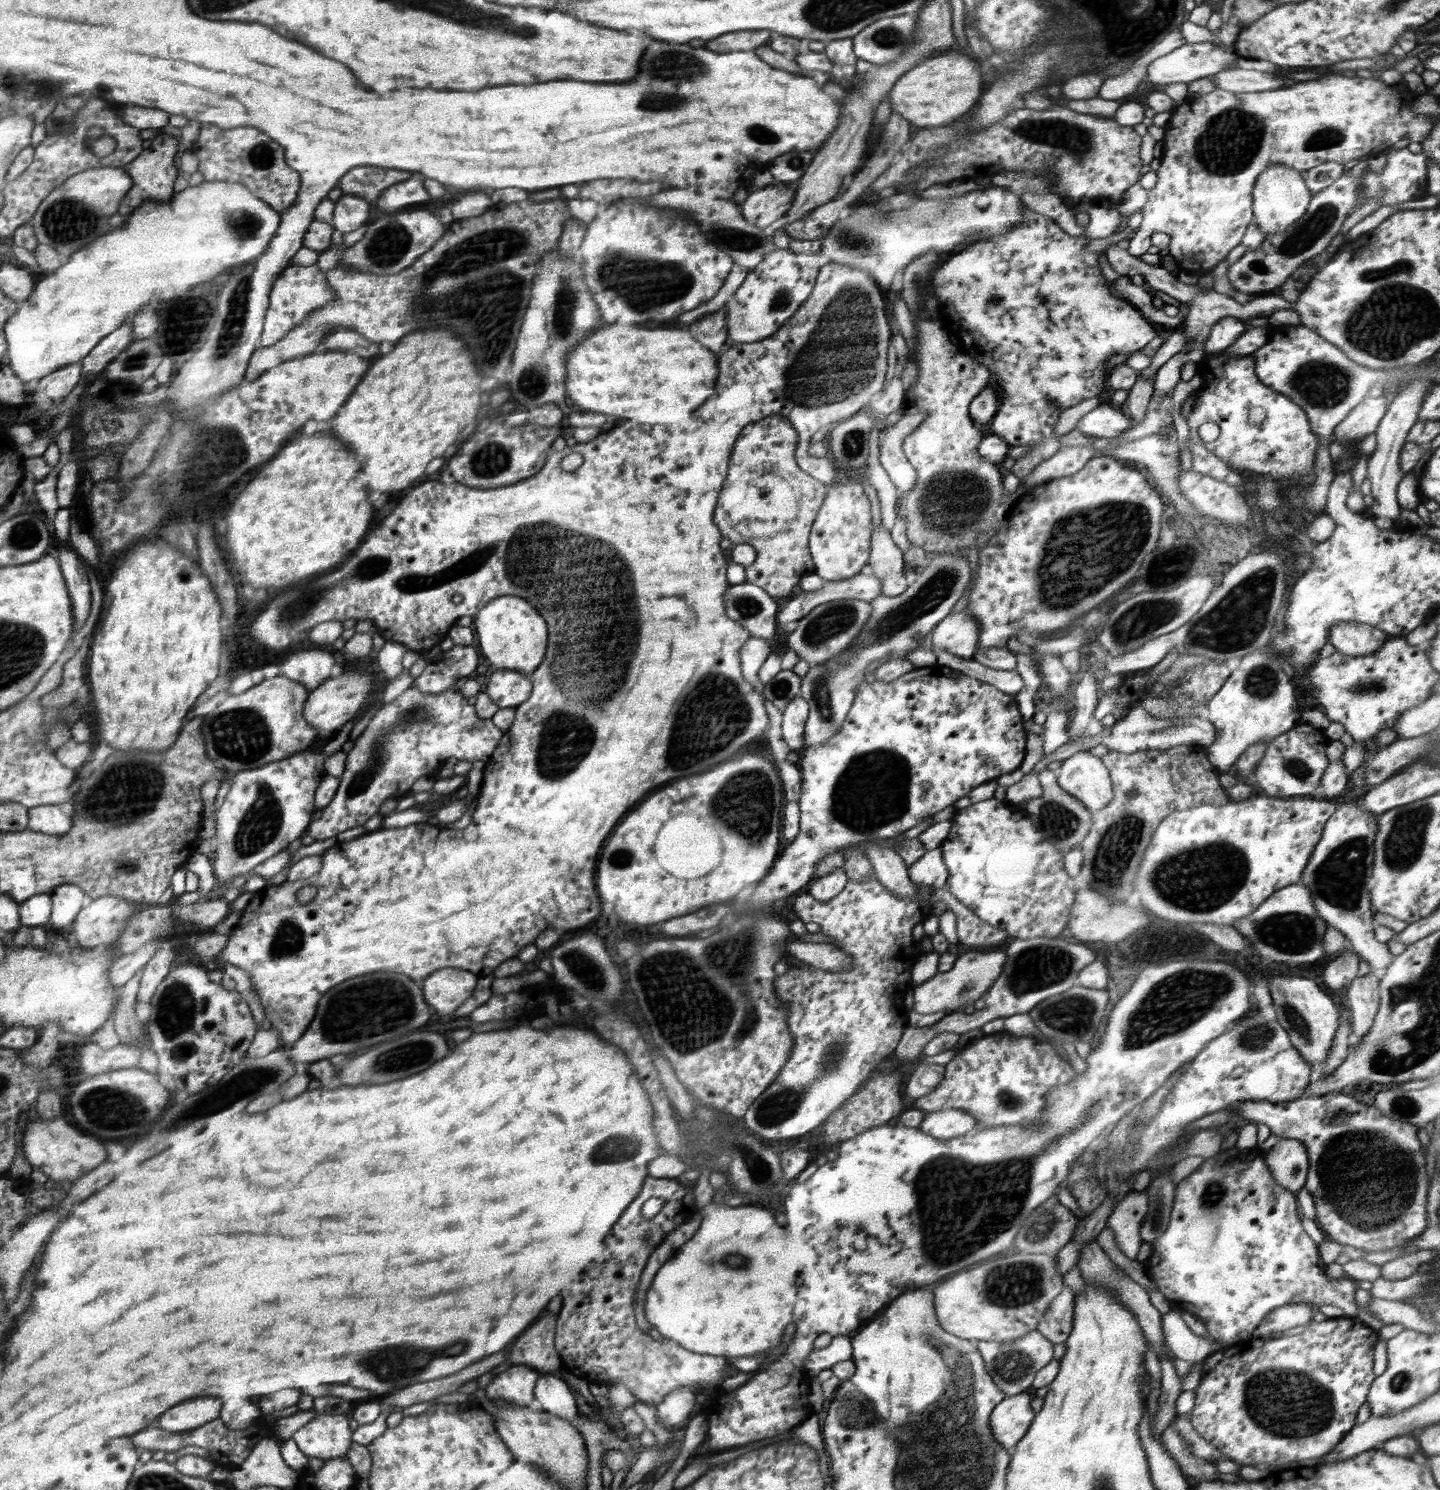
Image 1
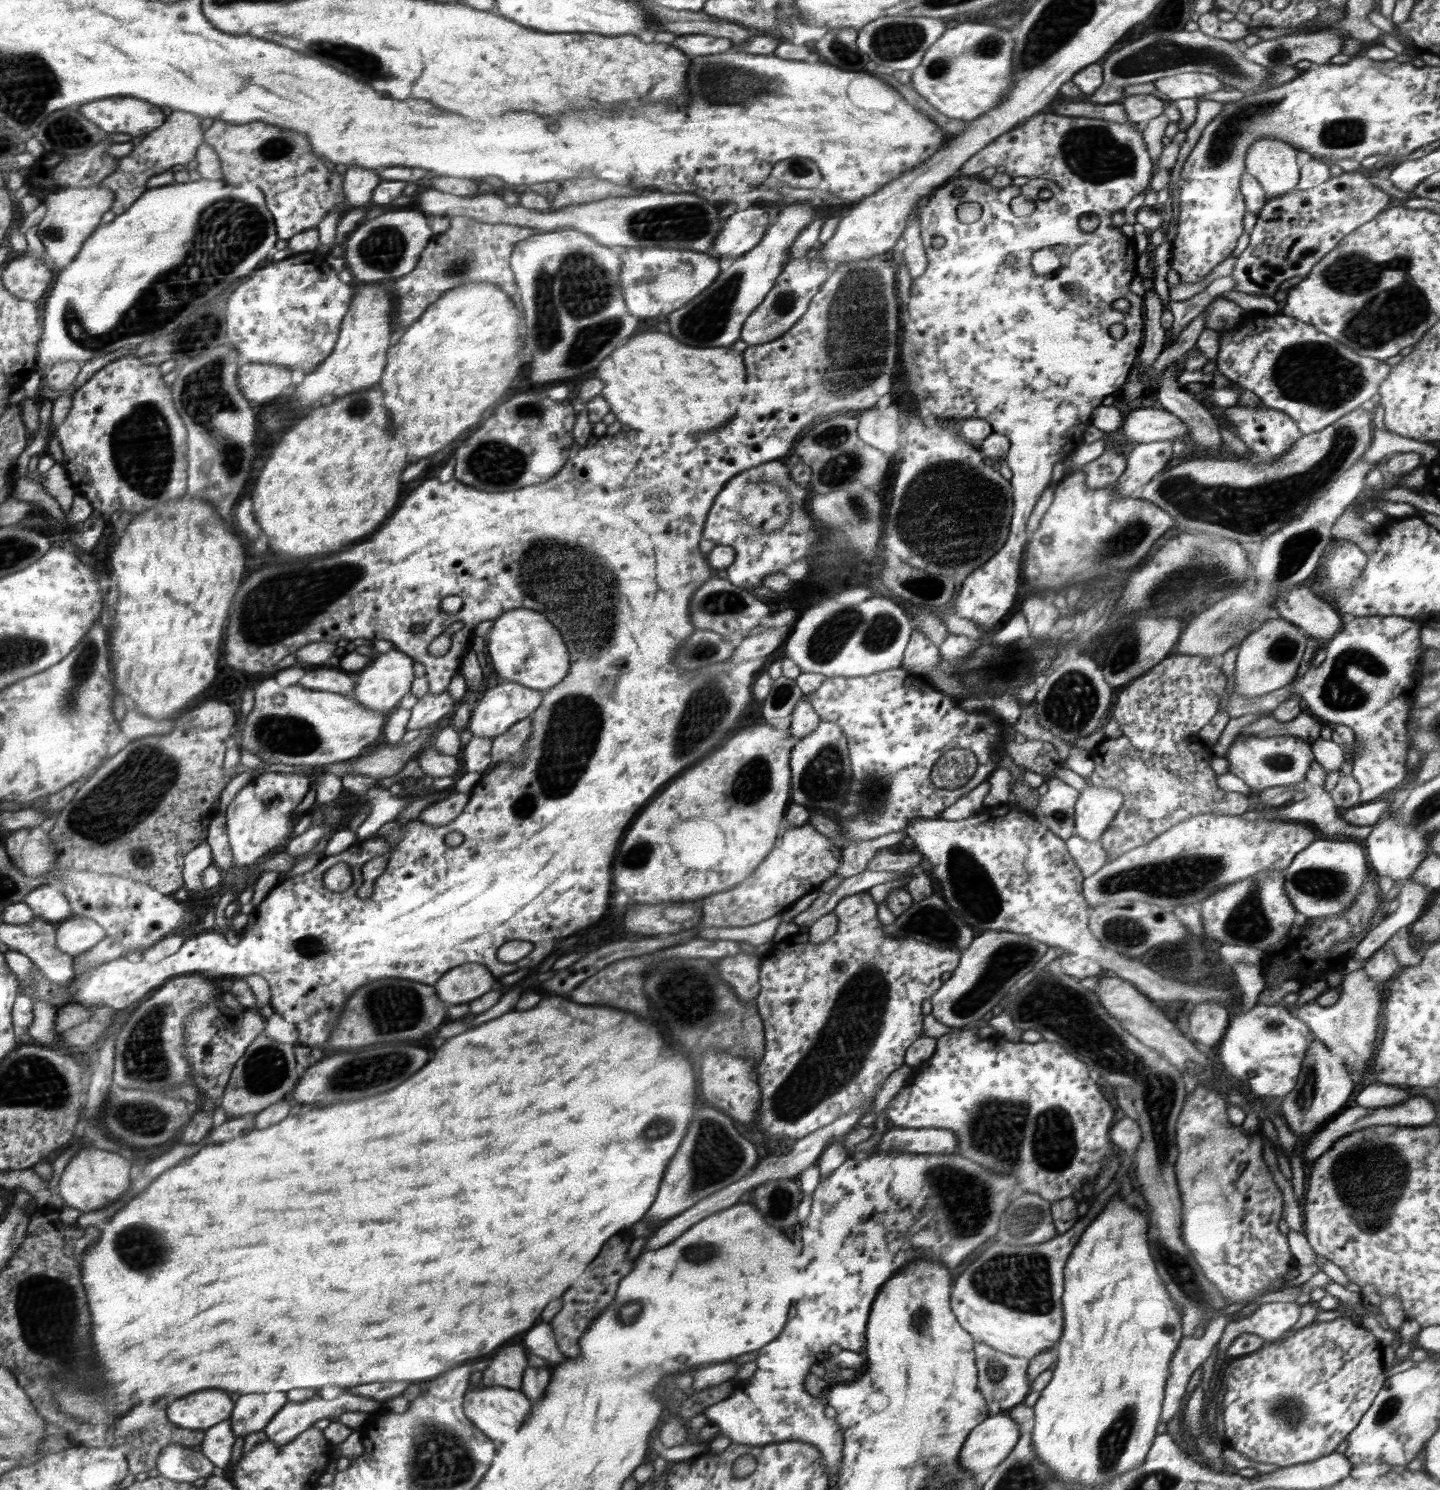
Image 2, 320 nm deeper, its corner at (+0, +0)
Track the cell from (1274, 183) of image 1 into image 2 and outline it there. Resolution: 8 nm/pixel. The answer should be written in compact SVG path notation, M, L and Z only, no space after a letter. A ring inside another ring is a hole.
M1259 138L1246 153L1245 172L1260 182L1271 199L1281 197L1294 189L1300 179L1297 151L1291 144L1277 138Z

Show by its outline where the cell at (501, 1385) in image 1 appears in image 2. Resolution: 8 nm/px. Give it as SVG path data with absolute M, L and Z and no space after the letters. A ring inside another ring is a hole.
M510 1346L494 1355L493 1361L482 1373L482 1384L486 1387L506 1387L519 1390L523 1384L528 1362L520 1346Z

